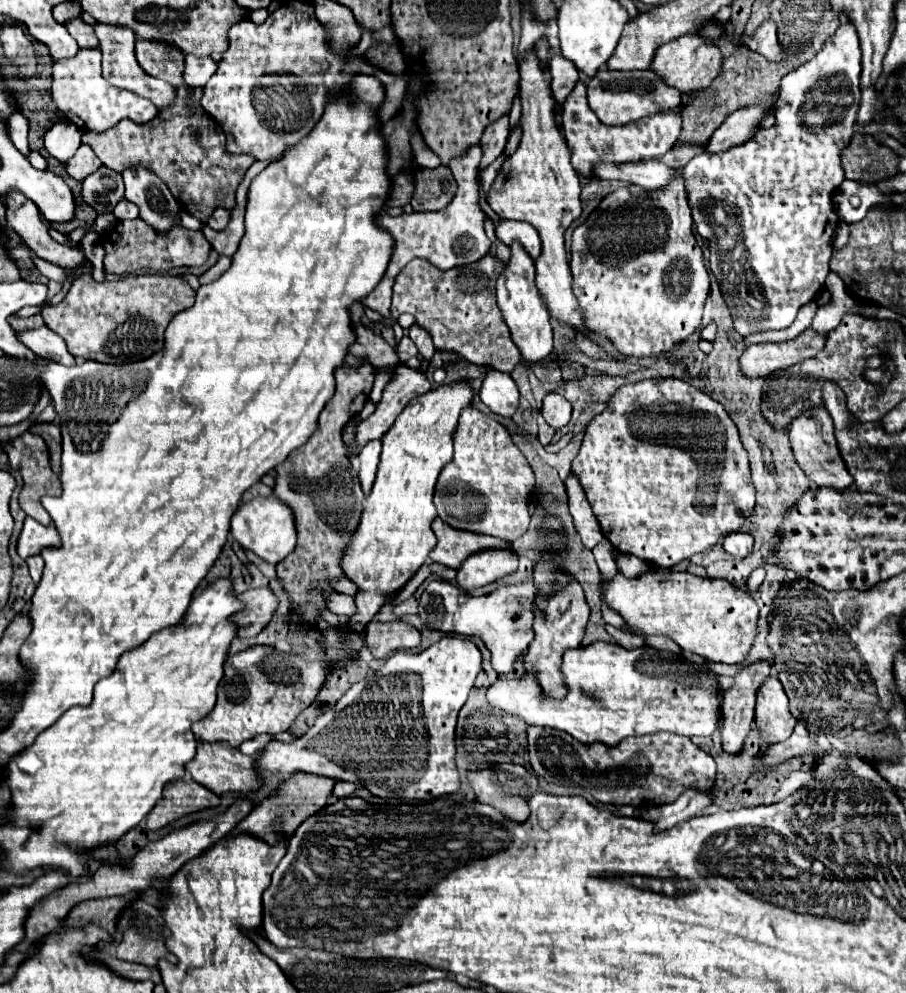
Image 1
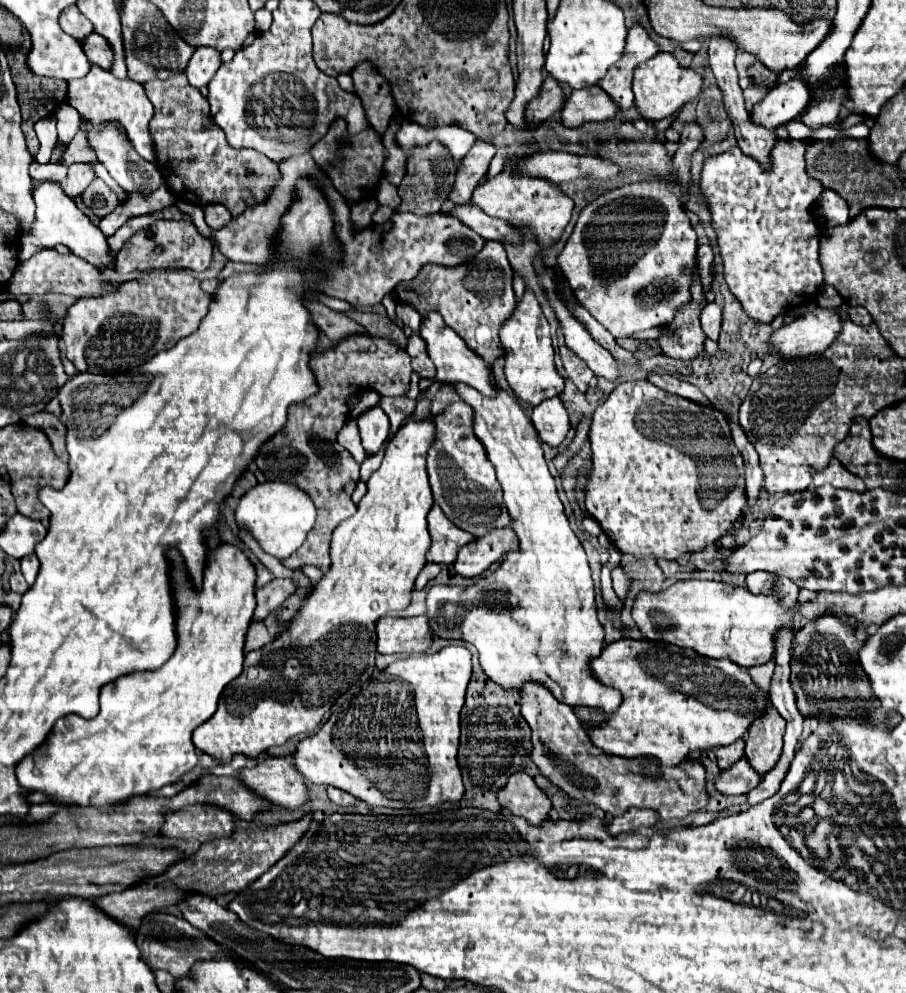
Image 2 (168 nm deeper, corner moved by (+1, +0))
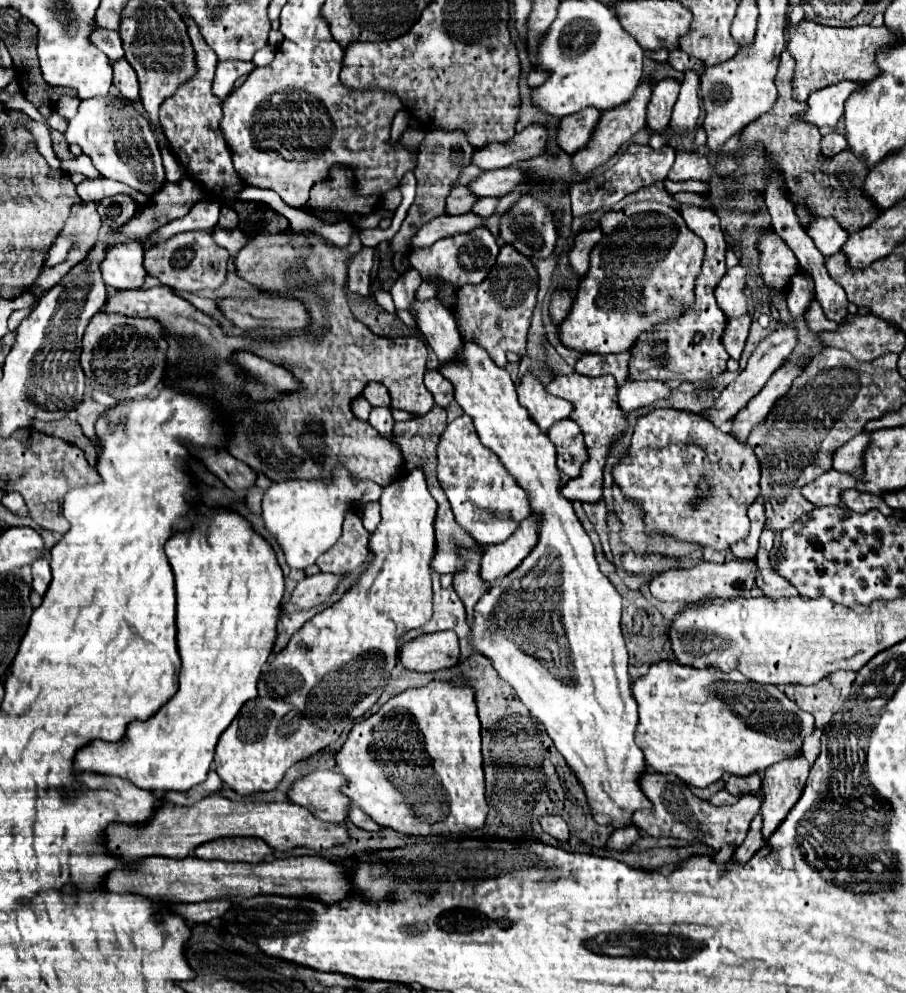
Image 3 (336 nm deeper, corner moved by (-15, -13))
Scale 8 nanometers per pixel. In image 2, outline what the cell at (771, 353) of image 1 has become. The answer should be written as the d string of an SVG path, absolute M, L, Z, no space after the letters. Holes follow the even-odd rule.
M816 307L814 311L808 311L792 323L774 331L774 349L780 351L784 359L822 353L840 335L842 321L844 317L838 309Z

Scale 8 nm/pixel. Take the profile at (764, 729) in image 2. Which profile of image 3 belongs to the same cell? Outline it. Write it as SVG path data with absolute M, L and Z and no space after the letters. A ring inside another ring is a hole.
M804 754L784 758L776 766L770 766L762 778L762 816L764 816L764 838L776 830L788 810L796 804L808 778L810 764Z

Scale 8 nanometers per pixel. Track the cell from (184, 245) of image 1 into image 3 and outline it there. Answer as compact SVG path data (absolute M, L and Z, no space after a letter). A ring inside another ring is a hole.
M206 230L182 232L166 242L150 246L144 252L144 270L148 276L158 278L164 286L170 286L174 290L186 290L186 292L216 290L226 280L228 258L230 254L212 240L210 232Z

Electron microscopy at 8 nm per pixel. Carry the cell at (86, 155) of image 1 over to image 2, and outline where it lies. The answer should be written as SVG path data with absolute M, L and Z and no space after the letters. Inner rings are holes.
M74 163L74 165L68 167L68 177L66 177L64 183L61 183L60 187L64 189L64 193L70 199L76 199L76 197L80 197L84 193L94 178L95 173L90 165Z

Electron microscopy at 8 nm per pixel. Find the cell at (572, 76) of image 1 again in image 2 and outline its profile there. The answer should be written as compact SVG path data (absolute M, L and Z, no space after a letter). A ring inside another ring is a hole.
M548 77L540 87L538 97L534 97L526 105L524 117L528 117L528 127L536 127L536 125L544 123L558 109L562 109L562 103L564 103L564 93L562 93L560 85L552 77Z

